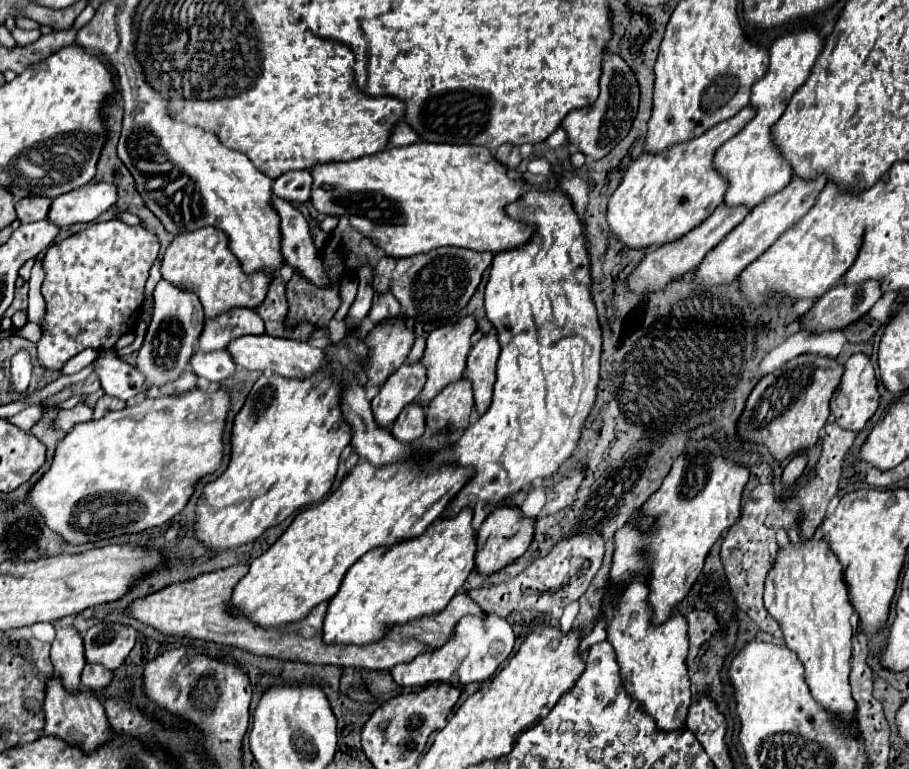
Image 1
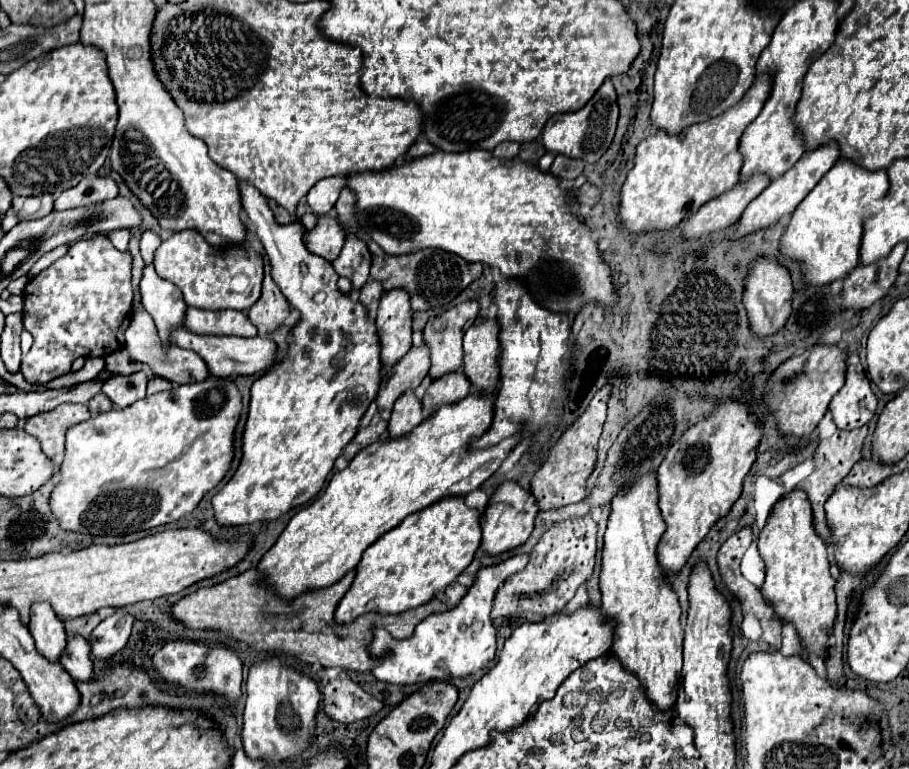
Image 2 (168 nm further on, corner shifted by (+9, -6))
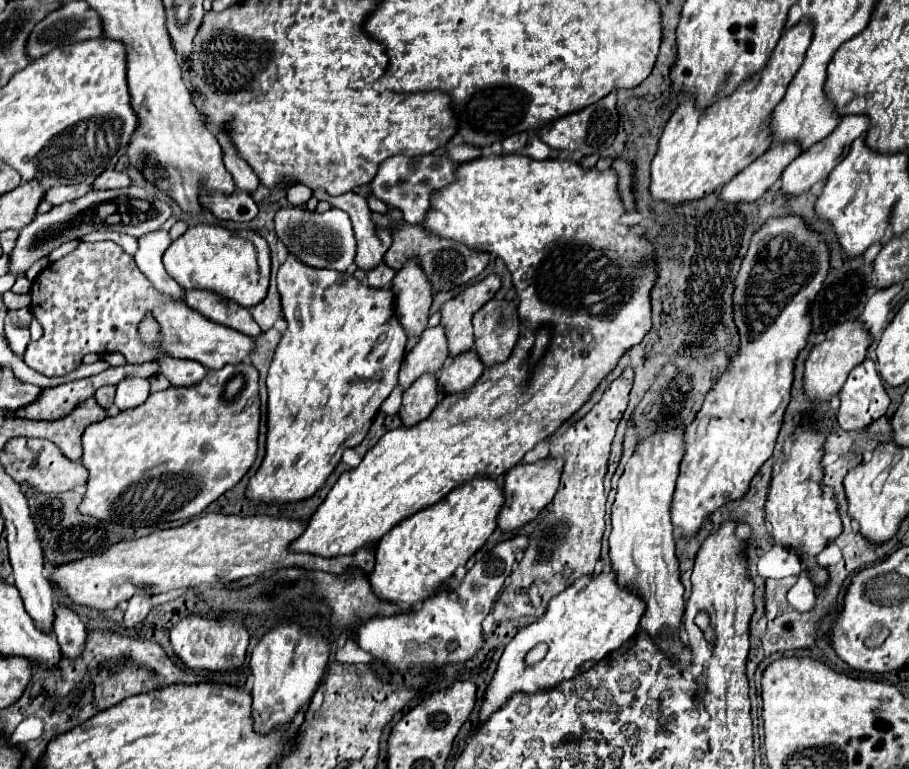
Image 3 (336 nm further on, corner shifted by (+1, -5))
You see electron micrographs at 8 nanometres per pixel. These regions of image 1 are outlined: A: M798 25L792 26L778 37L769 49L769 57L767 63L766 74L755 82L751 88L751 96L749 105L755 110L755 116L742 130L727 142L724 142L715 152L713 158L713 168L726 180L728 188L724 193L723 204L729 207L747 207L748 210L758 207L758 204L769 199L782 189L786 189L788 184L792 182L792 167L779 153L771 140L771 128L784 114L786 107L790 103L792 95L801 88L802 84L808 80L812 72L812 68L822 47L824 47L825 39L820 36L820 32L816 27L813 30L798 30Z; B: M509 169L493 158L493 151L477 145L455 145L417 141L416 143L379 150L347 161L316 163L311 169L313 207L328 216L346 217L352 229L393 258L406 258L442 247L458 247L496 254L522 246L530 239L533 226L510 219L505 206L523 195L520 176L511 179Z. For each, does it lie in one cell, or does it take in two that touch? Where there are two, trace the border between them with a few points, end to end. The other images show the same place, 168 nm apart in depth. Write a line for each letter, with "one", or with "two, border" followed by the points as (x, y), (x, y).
A: one
B: one

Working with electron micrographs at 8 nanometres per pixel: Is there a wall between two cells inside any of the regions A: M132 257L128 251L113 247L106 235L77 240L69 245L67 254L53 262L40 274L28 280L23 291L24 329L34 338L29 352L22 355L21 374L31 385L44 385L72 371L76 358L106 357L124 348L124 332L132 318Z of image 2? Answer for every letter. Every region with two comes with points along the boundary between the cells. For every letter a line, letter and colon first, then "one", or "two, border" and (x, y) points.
A: one

